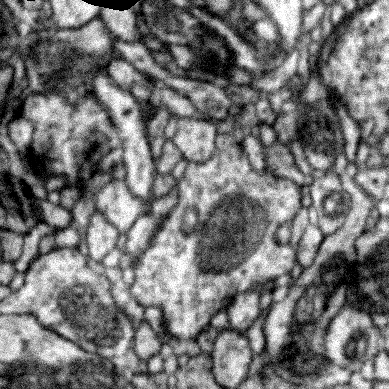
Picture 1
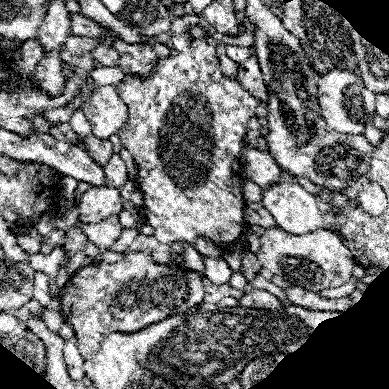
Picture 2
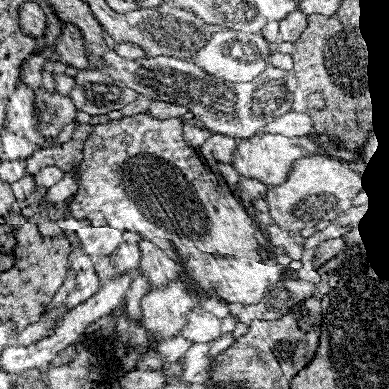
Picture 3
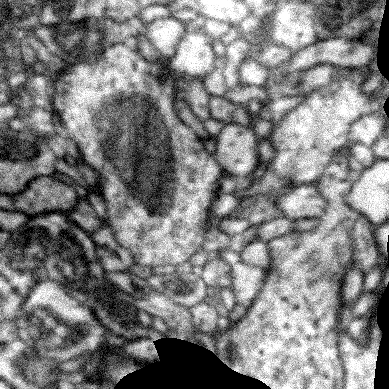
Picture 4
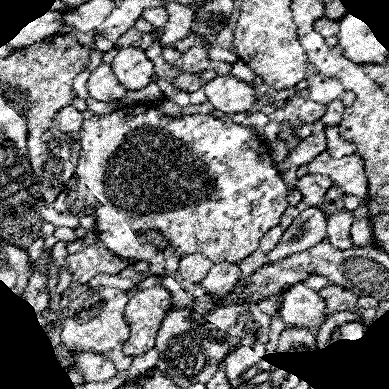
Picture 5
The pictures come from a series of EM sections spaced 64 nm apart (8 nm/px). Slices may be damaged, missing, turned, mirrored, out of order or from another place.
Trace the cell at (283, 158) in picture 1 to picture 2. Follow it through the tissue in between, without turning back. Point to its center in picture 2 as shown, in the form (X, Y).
(134, 59)

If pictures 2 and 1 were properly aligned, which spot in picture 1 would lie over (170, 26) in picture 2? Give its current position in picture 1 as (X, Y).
(323, 169)

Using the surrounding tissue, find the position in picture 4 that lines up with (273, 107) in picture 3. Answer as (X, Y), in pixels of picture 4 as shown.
(26, 239)

